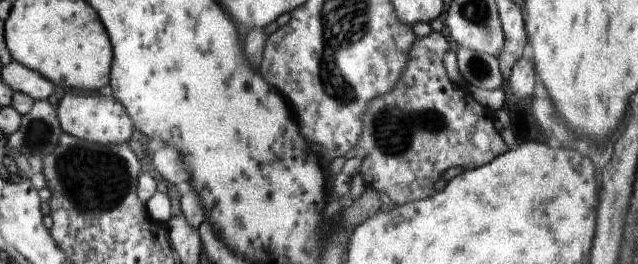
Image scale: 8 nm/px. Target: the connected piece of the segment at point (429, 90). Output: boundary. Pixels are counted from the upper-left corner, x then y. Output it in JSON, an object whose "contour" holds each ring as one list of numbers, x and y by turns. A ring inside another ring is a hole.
{"contour":[[432,31,430,35,418,38,412,44,403,77,395,89,371,99,363,113,361,136,355,147,355,156,361,157,362,177,367,187,386,193,396,206,431,198,436,193,434,183,450,167,473,170,509,150,494,127,493,112,481,106,468,90,454,85,448,77,443,61,450,50,450,43,441,31]]}

